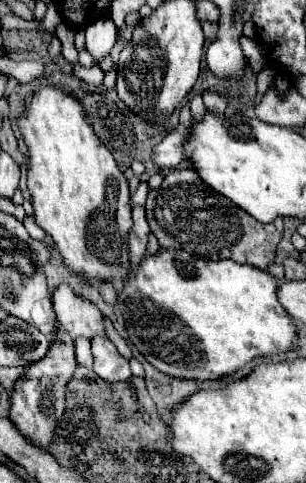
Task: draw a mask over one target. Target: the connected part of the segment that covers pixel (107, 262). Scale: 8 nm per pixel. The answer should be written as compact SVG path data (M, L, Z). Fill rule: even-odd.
M43 86L33 92L25 104L21 116L17 118L17 128L29 150L27 188L31 192L35 220L51 236L67 268L77 274L85 274L83 278L87 280L125 280L127 274L131 274L127 248L127 234L131 230L129 186L113 154L99 142L99 138L95 138L91 124L83 118L83 106L79 106L69 92L55 86Z

